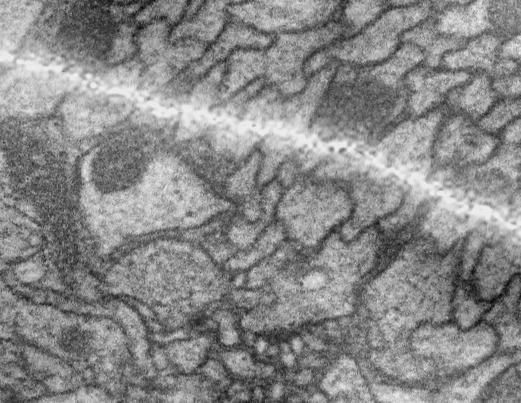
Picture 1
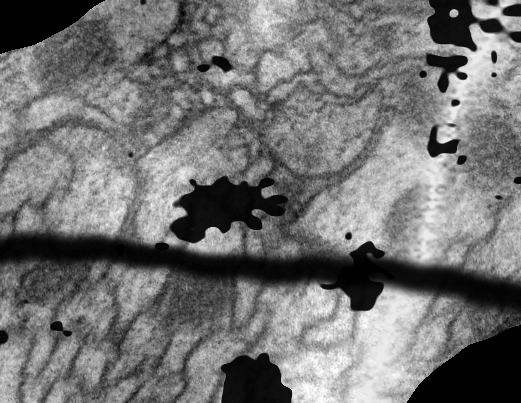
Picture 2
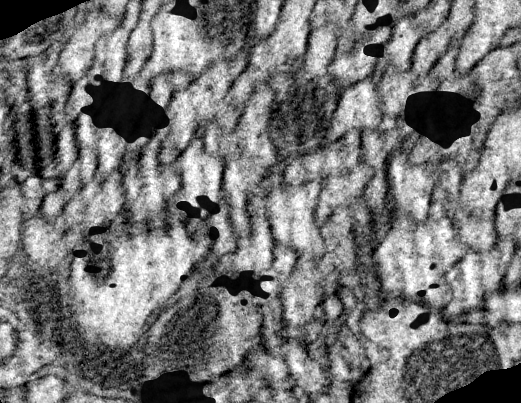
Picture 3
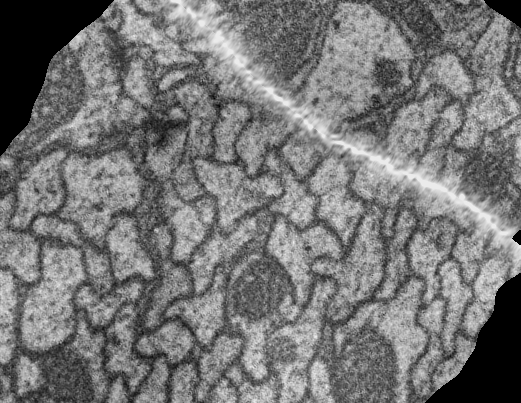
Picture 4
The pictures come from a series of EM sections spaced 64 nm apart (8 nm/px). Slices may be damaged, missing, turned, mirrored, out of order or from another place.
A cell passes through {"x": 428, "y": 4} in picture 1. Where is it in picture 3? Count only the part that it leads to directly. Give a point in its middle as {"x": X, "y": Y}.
{"x": 283, "y": 52}

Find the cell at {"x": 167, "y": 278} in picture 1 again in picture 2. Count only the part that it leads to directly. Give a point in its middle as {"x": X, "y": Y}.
{"x": 311, "y": 136}

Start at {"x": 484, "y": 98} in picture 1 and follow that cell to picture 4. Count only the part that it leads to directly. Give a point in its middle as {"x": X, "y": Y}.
{"x": 180, "y": 387}

